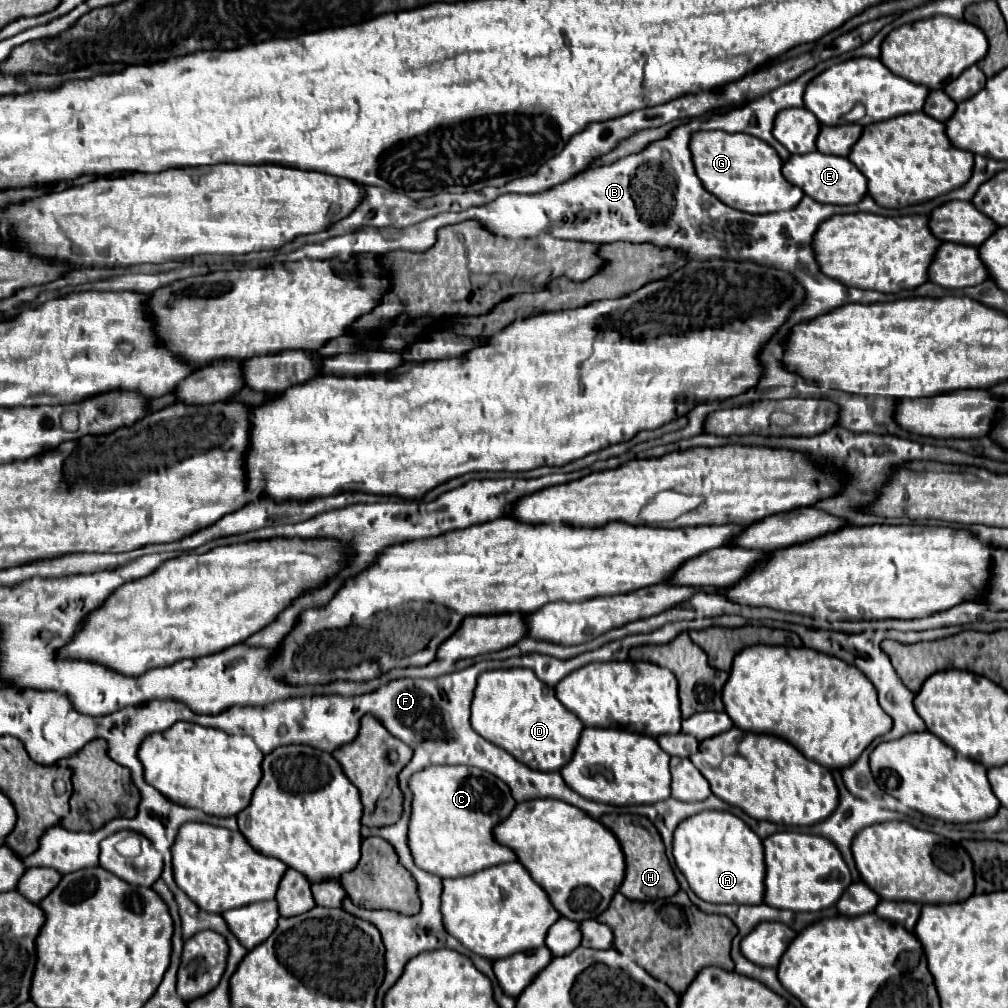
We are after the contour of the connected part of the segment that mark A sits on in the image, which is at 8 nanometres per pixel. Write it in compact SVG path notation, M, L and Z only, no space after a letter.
M705 810L683 820L673 834L673 858L691 890L711 904L761 904L765 862L759 836L735 814Z

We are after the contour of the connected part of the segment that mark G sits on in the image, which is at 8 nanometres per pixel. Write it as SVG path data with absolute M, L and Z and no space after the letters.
M711 130L711 132L695 132L691 136L691 154L695 172L711 194L715 194L723 204L749 212L749 214L769 214L769 212L781 212L781 210L793 210L801 198L801 188L795 188L793 184L787 184L781 174L781 158L763 140L751 136L751 134L729 134L723 130Z

